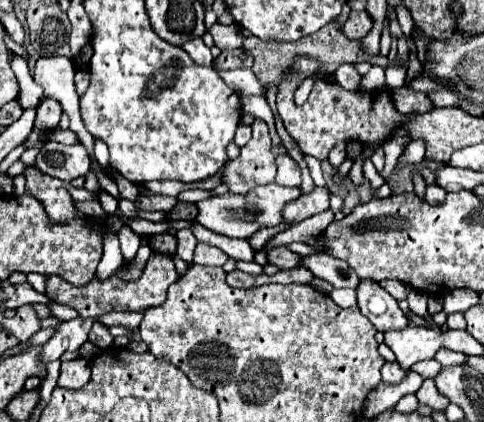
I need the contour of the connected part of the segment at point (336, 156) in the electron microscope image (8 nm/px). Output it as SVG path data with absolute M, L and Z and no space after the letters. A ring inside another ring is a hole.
M342 141L331 150L329 161L333 167L339 167L345 160L347 143L347 141Z

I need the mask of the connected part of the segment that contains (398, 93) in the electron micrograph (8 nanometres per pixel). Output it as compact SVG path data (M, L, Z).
M400 87L400 89L392 89L392 101L394 101L394 107L398 113L402 115L422 115L422 113L428 113L434 109L432 101L428 99L428 95L424 93L418 93L410 87Z

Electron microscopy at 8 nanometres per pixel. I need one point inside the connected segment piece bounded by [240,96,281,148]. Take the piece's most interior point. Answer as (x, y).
(256, 105)

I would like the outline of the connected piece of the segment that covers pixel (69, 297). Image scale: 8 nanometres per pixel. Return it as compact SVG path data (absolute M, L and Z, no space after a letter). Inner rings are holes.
M152 253L148 263L146 263L146 269L142 273L142 277L138 281L132 281L132 283L126 283L118 277L110 277L106 281L98 281L96 277L84 285L84 287L74 287L70 283L66 283L64 279L52 275L48 277L48 291L46 295L62 305L70 305L74 307L80 317L98 317L102 313L110 313L110 311L144 311L146 307L156 307L156 305L162 305L164 299L166 299L166 289L170 283L174 283L178 279L178 271L174 267L174 261L170 255L164 255L164 253Z

